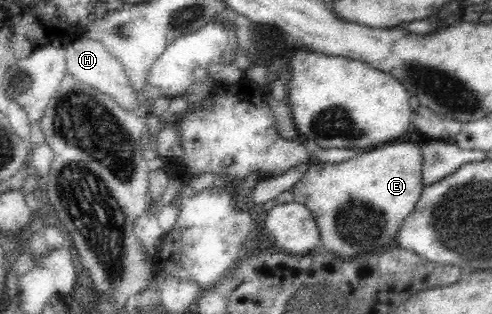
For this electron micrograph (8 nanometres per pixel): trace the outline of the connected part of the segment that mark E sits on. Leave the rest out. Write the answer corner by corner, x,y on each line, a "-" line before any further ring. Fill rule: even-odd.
387,143
375,151
363,151
341,163
311,163
303,177
290,189
297,203
309,208
317,222
320,245
343,257
385,247
397,237
405,218
415,209
425,182
422,180
424,159
421,146
415,143

